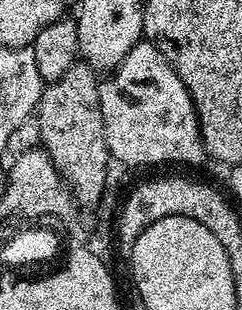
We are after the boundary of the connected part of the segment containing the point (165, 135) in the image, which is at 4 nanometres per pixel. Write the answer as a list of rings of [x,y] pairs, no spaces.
[[[142,40],[100,83],[103,128],[110,155],[129,166],[161,166],[164,162],[206,161],[197,109],[163,52]]]

